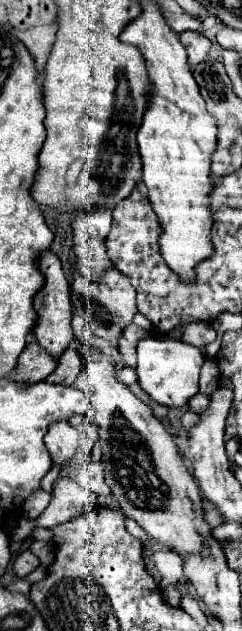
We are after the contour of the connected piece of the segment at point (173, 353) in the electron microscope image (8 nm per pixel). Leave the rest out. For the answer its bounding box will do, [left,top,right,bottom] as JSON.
[137,337,205,409]

